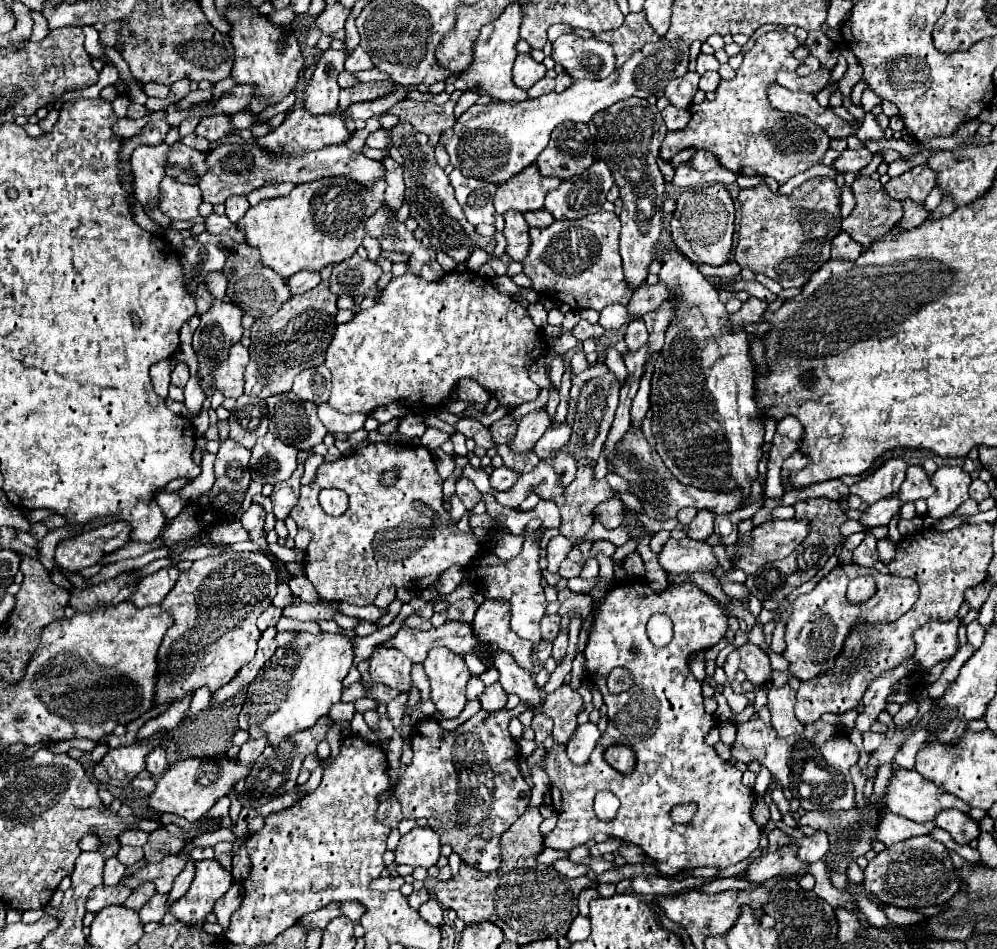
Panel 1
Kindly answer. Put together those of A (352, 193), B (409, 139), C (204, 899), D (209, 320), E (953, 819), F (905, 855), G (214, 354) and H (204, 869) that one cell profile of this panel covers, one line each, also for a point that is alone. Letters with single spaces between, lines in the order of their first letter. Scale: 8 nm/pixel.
A
B
C H
D G
E
F

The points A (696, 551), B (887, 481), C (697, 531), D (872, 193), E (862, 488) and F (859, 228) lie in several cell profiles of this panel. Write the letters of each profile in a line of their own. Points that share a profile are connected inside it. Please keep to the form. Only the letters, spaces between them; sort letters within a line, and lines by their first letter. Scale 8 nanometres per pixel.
A
B E
C
D F

